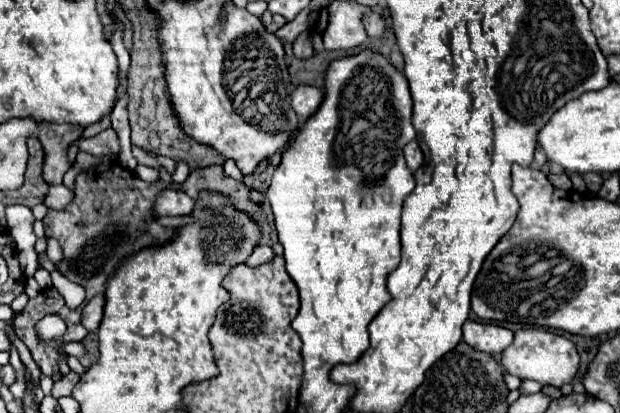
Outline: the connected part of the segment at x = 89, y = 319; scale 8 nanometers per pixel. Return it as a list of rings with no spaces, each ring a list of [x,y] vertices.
[[[97,294],[95,298],[91,298],[85,306],[83,306],[83,314],[81,314],[81,320],[83,324],[87,326],[87,330],[95,332],[101,324],[101,318],[103,318],[103,306],[105,306],[105,296],[103,294]]]

